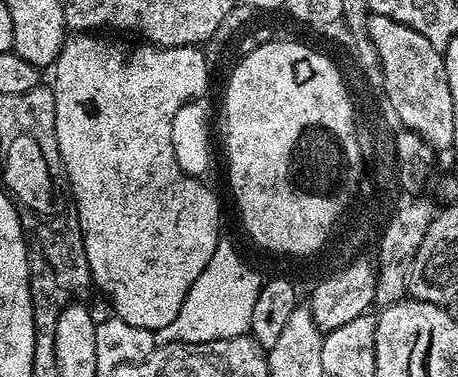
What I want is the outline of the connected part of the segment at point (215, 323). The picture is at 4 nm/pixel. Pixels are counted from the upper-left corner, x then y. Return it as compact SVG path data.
M226 237L219 238L216 253L212 253L212 261L208 261L204 273L196 277L192 289L185 297L184 305L180 305L180 313L176 313L176 321L172 321L172 325L164 325L164 329L156 333L157 342L207 343L247 334L259 286L257 273L249 271L242 264L241 257L234 252L233 245Z

